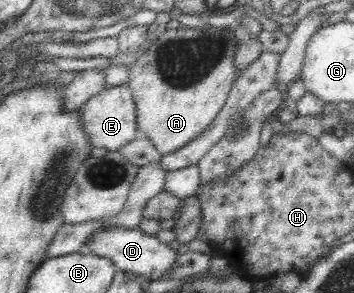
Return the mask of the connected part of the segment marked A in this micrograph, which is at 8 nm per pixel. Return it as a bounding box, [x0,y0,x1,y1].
[127,25,241,155]

